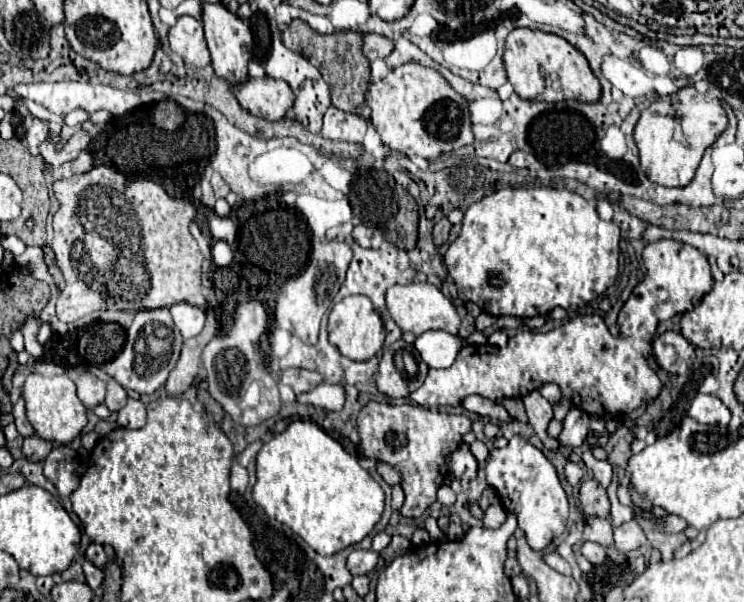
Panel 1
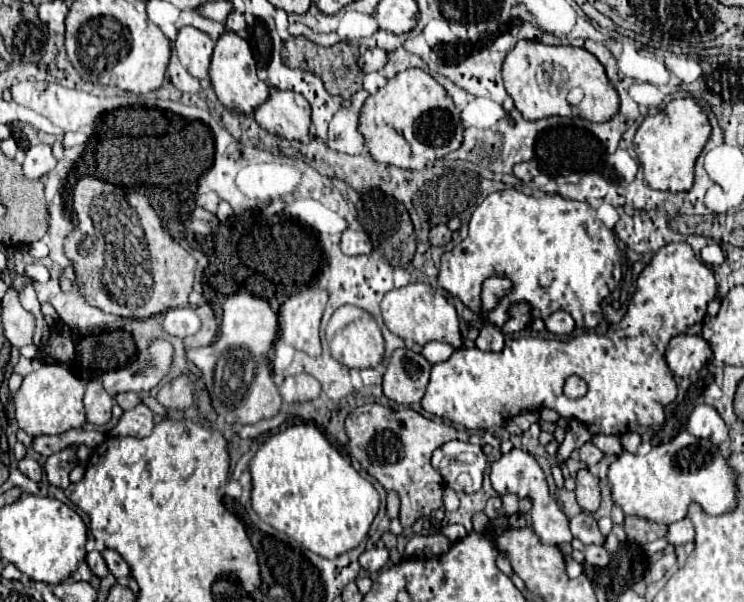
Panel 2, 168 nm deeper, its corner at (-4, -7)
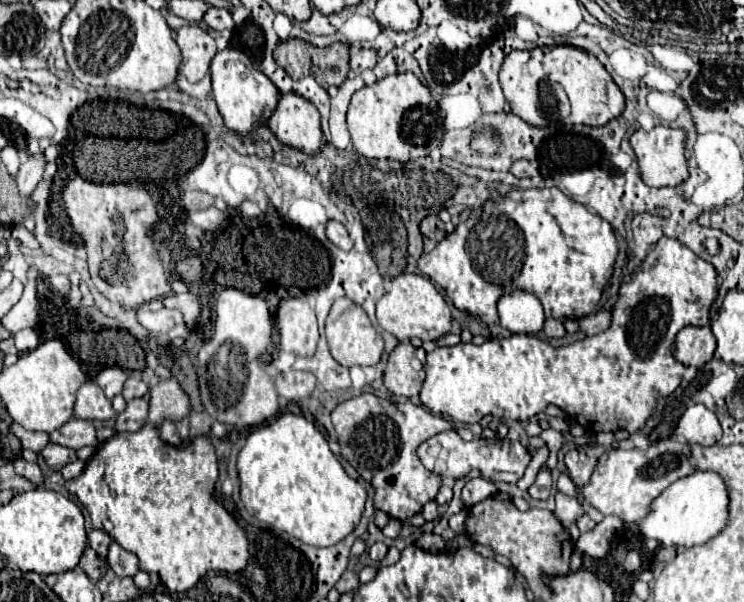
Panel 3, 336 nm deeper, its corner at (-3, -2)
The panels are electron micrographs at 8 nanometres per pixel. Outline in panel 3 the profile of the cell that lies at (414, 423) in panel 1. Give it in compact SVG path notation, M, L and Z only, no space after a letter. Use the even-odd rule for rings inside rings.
M362 393L344 403L338 403L332 411L332 423L340 443L340 455L358 471L358 475L374 487L374 509L386 511L392 519L408 519L420 513L422 505L434 501L442 477L424 469L416 449L426 439L454 429L462 439L472 441L474 435L470 429L452 423L448 419L436 417L420 405L414 403L392 403L380 399L372 393Z

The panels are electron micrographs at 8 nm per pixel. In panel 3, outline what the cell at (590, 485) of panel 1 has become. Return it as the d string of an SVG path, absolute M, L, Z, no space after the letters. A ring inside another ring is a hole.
M570 449L564 457L564 463L566 463L566 469L568 469L568 475L570 479L582 487L588 483L592 471L594 471L594 461L580 449Z

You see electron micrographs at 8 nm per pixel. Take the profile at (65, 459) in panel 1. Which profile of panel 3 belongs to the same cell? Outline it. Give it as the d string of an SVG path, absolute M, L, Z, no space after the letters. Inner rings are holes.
M48 443L44 449L42 449L42 457L46 459L46 463L60 471L66 463L72 463L76 461L76 451L74 449L68 449L68 447L62 447L62 445L56 445L56 443Z

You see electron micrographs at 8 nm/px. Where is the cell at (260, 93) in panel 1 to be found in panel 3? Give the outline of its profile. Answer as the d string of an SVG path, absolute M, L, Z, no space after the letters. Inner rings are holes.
M296 93L282 95L276 111L268 119L276 139L292 149L314 155L322 147L322 129L318 109Z

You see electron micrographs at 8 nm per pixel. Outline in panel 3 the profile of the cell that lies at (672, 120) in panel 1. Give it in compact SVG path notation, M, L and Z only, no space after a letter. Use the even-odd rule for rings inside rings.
M656 125L650 133L638 129L630 137L630 147L636 153L640 177L646 185L650 185L650 187L674 187L674 185L680 185L682 181L688 179L684 141L686 141L686 135L682 129L670 129L670 127L660 127L660 125Z

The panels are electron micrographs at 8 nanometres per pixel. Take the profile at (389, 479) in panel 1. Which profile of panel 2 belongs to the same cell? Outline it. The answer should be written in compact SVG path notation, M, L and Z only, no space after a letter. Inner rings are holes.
M395 490L387 492L387 516L397 518L399 514L399 494Z

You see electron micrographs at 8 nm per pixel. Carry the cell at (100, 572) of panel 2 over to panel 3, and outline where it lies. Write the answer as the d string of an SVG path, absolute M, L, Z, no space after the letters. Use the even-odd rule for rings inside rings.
M92 529L92 531L88 533L88 543L90 543L90 547L92 547L100 557L106 557L108 545L112 543L112 539L108 537L108 533L98 531L98 529Z

